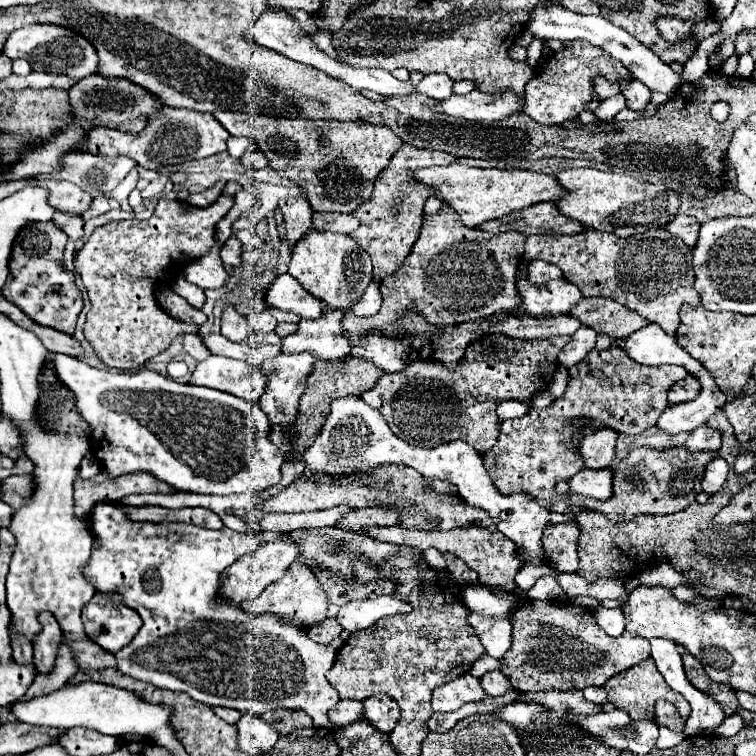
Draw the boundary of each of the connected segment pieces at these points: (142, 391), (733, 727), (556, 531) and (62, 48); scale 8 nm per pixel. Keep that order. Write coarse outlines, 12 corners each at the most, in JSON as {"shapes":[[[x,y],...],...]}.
{"shapes":[[[54,354],[110,474],[252,494],[284,458],[258,404]],[[732,714],[714,730],[720,738],[738,734],[744,720]],[[578,526],[544,528],[544,562],[560,572],[576,572]],[[30,24],[2,52],[36,72],[82,80],[96,48],[70,28]]]}

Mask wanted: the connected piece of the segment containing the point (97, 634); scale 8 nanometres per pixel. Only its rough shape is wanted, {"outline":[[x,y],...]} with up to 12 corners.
{"outline":[[94,594],[84,630],[108,652],[132,642],[140,616],[118,596]]}

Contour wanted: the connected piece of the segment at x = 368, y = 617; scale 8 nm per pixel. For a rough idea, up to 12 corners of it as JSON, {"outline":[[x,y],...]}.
{"outline":[[394,596],[352,600],[342,606],[338,622],[352,633],[384,616],[412,612]]}

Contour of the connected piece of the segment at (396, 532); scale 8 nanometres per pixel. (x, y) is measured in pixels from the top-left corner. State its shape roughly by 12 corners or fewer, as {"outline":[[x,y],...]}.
{"outline":[[368,528],[374,540],[434,546],[478,572],[480,584],[516,590],[518,546],[498,530]]}

